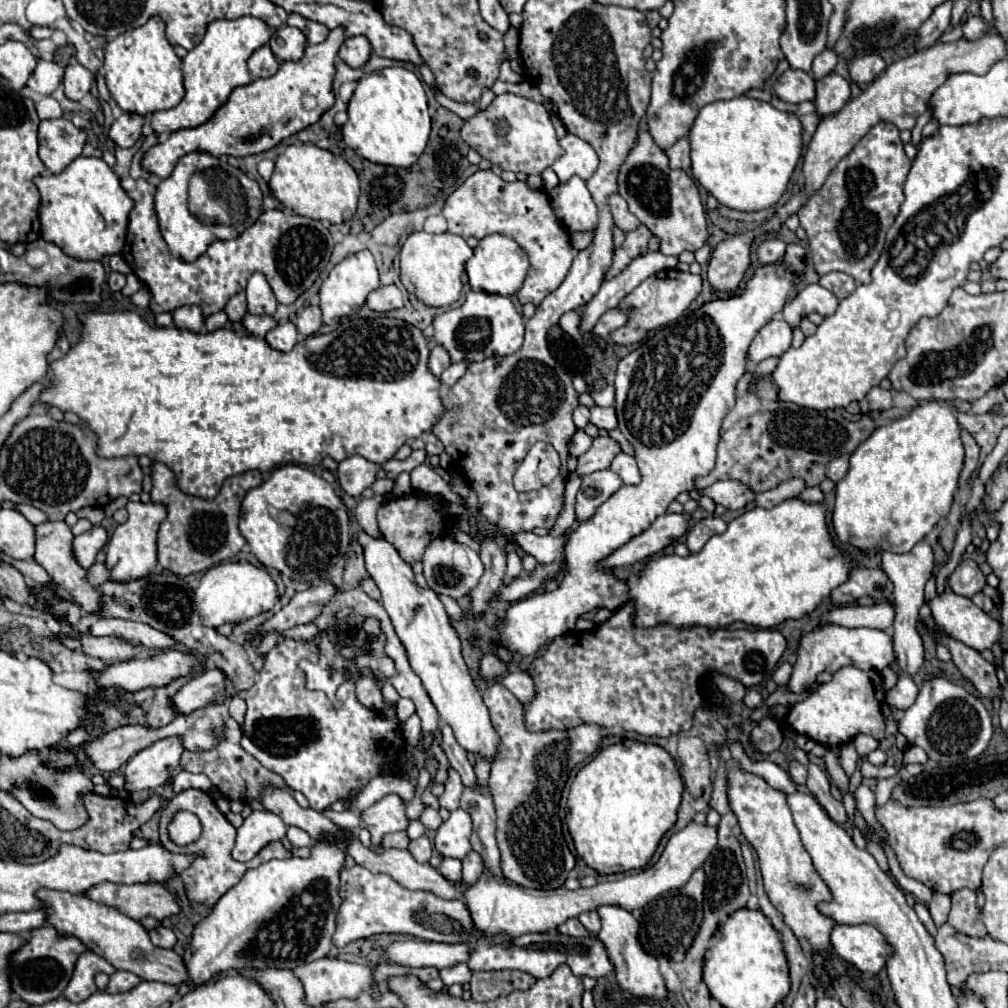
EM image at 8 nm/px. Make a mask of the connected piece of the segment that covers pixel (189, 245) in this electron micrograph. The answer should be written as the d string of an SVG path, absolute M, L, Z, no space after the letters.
M192 152L192 154L186 154L184 158L178 160L174 172L162 180L156 188L155 194L155 210L158 212L158 222L160 222L160 232L162 232L162 238L166 240L170 252L184 260L184 262L194 262L198 256L202 256L206 252L206 248L216 242L216 240L234 240L238 236L238 230L232 228L232 226L226 226L226 224L218 224L218 226L212 226L212 224L204 224L200 222L196 216L190 214L190 176L198 170L202 170L204 166L204 158L200 152Z

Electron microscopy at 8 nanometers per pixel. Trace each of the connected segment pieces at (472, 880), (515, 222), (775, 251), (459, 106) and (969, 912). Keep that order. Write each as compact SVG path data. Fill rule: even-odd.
M470 852L462 858L462 882L466 886L474 886L480 874L484 872L484 860L478 852Z
M478 170L462 186L458 186L444 202L442 216L448 222L448 232L458 234L464 240L474 236L482 240L488 234L502 234L516 240L526 254L530 256L530 270L524 280L524 286L518 290L518 300L522 304L532 302L540 304L544 300L544 292L540 292L540 284L560 284L576 256L576 248L568 242L566 230L554 218L552 206L542 190L530 190L524 182L504 182L492 170ZM550 278L556 278L550 280Z
M766 240L758 246L758 258L762 264L780 262L786 254L786 244L782 240Z
M436 94L436 100L438 100L444 108L452 110L454 114L458 114L462 120L468 120L468 118L472 118L472 116L478 112L478 106L476 106L476 104L472 104L472 102L454 102L454 100L446 98L444 94Z
M960 888L950 896L952 896L952 908L948 914L948 924L954 926L958 932L984 938L986 928L982 926L982 916L976 908L976 892L968 888Z

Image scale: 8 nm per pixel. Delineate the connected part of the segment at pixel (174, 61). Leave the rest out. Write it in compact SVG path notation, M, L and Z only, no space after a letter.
M152 16L144 26L124 32L106 44L104 78L110 96L124 112L152 114L174 108L184 96L182 60L166 40L166 24L160 16Z

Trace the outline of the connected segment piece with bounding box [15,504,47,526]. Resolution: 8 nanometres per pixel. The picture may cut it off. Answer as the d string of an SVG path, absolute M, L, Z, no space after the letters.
M15 504L18 511L20 511L28 521L37 526L47 521L46 515L31 504Z

